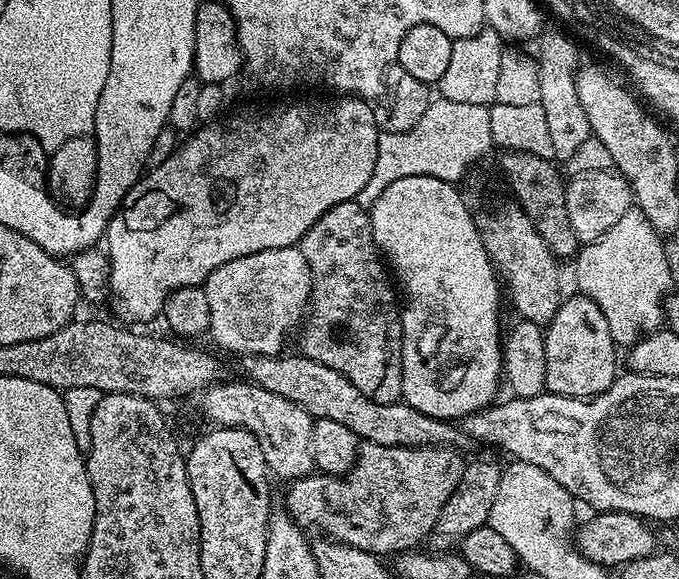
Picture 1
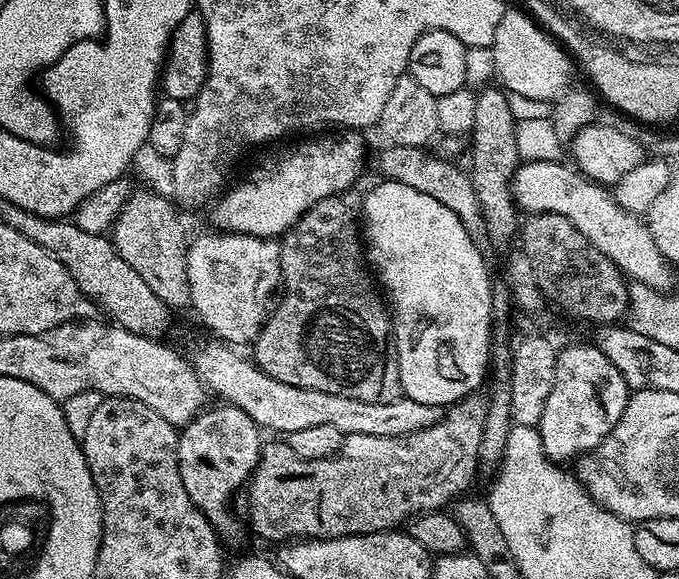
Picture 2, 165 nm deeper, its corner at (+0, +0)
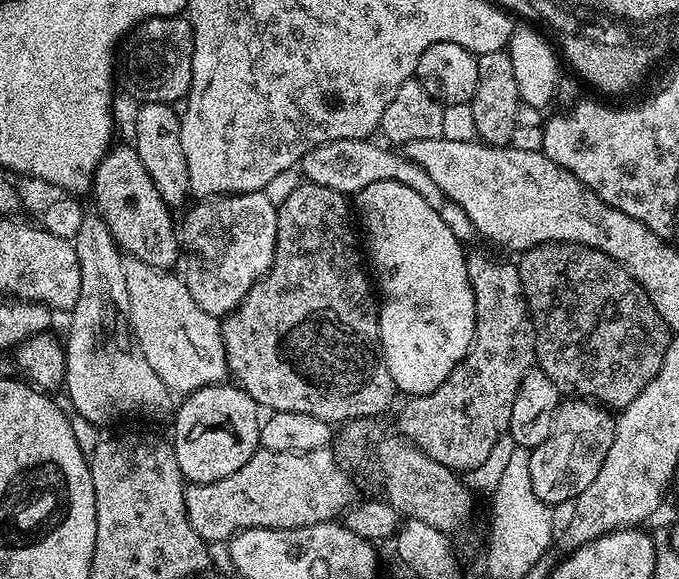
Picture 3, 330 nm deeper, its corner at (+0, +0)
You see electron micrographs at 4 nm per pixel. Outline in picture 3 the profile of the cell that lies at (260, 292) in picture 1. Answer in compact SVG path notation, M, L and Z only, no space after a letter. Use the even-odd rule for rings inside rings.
M267 191L263 192L240 192L237 196L217 196L215 198L204 198L189 210L184 216L184 221L179 221L178 224L178 239L182 249L182 268L188 273L183 273L182 279L187 284L190 294L194 294L194 302L198 302L198 306L202 306L202 310L206 310L206 314L215 316L217 318L223 318L228 313L233 312L234 309L240 306L240 303L246 298L248 291L253 288L260 279L268 272L268 267L272 264L274 258L274 250L276 249L276 210L277 205L272 204L272 200L268 197Z

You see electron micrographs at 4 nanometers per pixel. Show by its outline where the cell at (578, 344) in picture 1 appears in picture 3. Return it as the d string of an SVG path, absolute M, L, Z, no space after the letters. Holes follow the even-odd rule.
M583 398L561 399L554 414L554 426L550 426L550 438L528 453L530 486L534 486L534 494L549 506L575 502L582 490L594 482L598 470L602 470L610 442L614 442L615 429L613 413L604 405Z

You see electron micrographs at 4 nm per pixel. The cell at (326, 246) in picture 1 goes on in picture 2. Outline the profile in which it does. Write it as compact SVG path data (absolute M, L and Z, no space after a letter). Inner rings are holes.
M331 196L325 200L320 200L314 206L310 206L310 210L306 210L306 214L302 214L302 218L298 218L298 222L294 222L294 226L284 233L279 245L282 295L272 311L268 313L268 320L251 345L250 356L254 363L270 378L278 378L278 382L286 382L290 386L302 386L310 390L326 390L326 394L343 394L345 398L358 398L358 402L394 402L401 399L396 345L392 334L392 317L373 277L370 275L370 268L366 263L366 252L362 247L362 236L358 231L357 217L356 220L352 217L352 212L348 209L348 204L344 198Z

